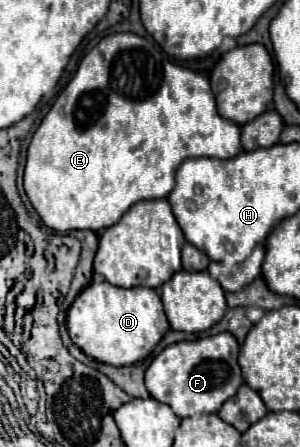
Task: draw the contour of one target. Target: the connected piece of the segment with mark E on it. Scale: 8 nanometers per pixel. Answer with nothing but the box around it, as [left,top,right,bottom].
[24,32,242,234]

